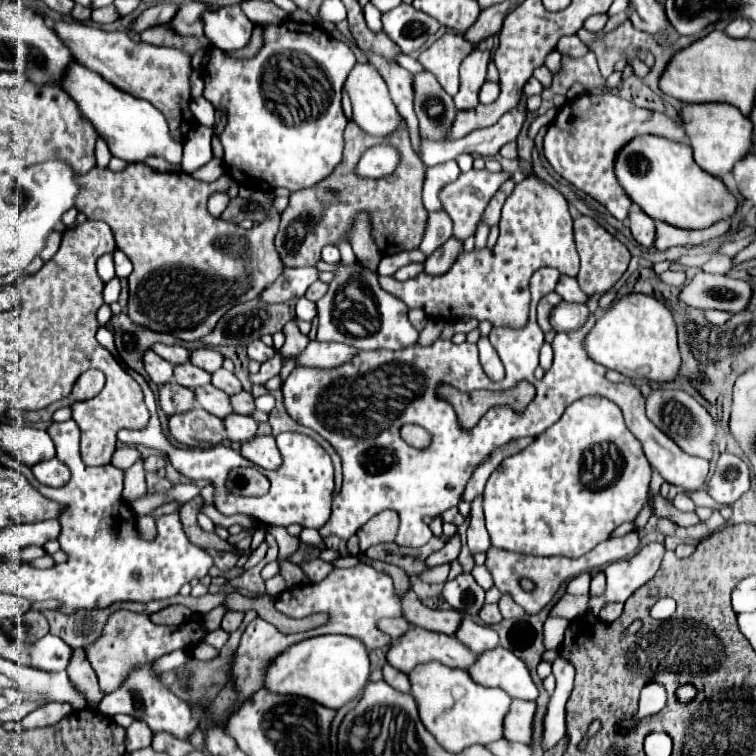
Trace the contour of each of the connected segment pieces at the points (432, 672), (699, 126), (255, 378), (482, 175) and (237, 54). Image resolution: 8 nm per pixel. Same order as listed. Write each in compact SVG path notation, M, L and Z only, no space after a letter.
M437 662L415 666L409 672L409 682L423 726L445 750L459 752L473 744L489 744L503 738L501 728L511 704L511 696L501 688L483 688L473 682L465 670L449 668Z
M687 104L681 108L681 120L685 134L691 140L695 162L709 174L723 178L733 170L733 164L741 160L753 144L753 126L735 106L725 104Z
M277 351L271 360L267 360L267 362L261 364L261 370L259 370L257 374L251 374L251 376L249 376L251 384L265 384L269 378L280 374L283 362L284 358L282 354Z
M473 168L473 170L465 172L465 174L461 174L455 182L447 184L445 188L441 188L439 198L441 198L441 204L445 206L447 214L453 218L453 224L455 224L453 234L455 234L457 238L465 240L469 234L473 234L473 230L477 228L477 222L479 222L481 216L483 216L483 210L485 210L487 202L489 202L489 200L493 198L493 194L501 188L501 184L503 184L505 180L509 180L509 178L511 178L511 174L505 172L505 170L501 170L501 172L489 172L487 168L483 168L483 170L475 170L475 168Z
M255 26L253 33L248 46L241 50L230 52L228 55L234 58L251 58L255 56L263 45L263 28Z

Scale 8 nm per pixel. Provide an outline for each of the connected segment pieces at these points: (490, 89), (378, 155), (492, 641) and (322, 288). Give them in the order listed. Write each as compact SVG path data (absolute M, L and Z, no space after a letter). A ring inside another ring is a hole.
M487 80L487 82L483 84L483 88L481 88L481 94L479 94L481 104L491 104L493 100L497 100L497 96L499 96L499 84Z
M381 144L373 146L363 154L363 158L357 164L357 174L367 178L383 178L391 174L397 164L399 164L399 152L389 144Z
M471 618L461 620L461 626L457 628L455 638L459 642L463 642L475 654L481 654L481 652L487 652L487 650L493 650L499 646L497 632L485 624L473 622Z
M317 280L315 284L311 284L309 286L309 290L307 290L307 294L305 294L305 298L307 300L311 300L311 302L317 302L319 298L323 298L325 296L325 292L327 292L327 284L325 282L321 282L321 280Z

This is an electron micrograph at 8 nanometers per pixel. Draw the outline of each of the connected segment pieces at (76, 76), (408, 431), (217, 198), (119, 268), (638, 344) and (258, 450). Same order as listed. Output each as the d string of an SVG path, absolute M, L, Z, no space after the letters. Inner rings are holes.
M73 62L73 66L65 70L65 82L61 82L61 88L75 100L81 116L93 124L99 136L107 142L113 156L123 158L127 162L141 162L147 156L163 156L171 164L181 162L183 144L175 142L169 136L167 120L147 100L135 98L115 88L99 74L93 74L93 70L85 70L85 66L81 66L79 62Z
M406 424L400 429L400 434L407 444L420 450L427 448L431 442L430 434L418 425Z
M217 192L217 194L213 194L213 196L209 198L209 212L211 212L213 216L219 216L219 214L227 208L227 204L229 204L229 196Z
M115 250L115 272L119 278L127 278L131 274L133 266L131 266L131 260L121 252L121 250Z
M629 294L615 302L587 334L585 350L595 362L627 378L647 378L663 384L673 382L681 368L673 316L667 306L645 294Z
M253 436L241 444L239 452L265 470L277 470L281 466L281 454L273 436Z

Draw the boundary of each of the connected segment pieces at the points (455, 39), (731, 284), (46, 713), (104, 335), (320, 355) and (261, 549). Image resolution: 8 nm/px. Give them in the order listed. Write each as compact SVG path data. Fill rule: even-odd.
M447 32L433 46L421 50L417 60L451 96L455 96L459 90L459 64L471 50L473 46L461 34Z
M699 272L681 290L681 300L695 308L715 308L727 312L741 312L749 306L753 288L745 280L735 280L721 274Z
M51 702L51 704L47 704L47 706L43 706L43 708L39 708L39 710L31 712L31 714L27 714L27 716L23 718L21 726L23 726L25 730L49 726L49 724L55 724L57 720L61 720L61 718L67 716L67 714L71 714L71 712L69 712L69 704L65 704L65 702Z
M101 326L96 333L96 339L104 348L109 350L111 354L120 362L120 357L117 352L115 343L114 343L114 336L111 330L105 328L105 326Z
M311 340L305 350L295 358L299 366L313 366L313 368L333 368L349 362L353 354L359 354L357 348L337 344L337 342L317 342Z
M263 541L259 547L250 555L247 562L243 566L243 570L249 570L250 568L253 568L255 565L257 565L266 555L268 546L266 541Z

